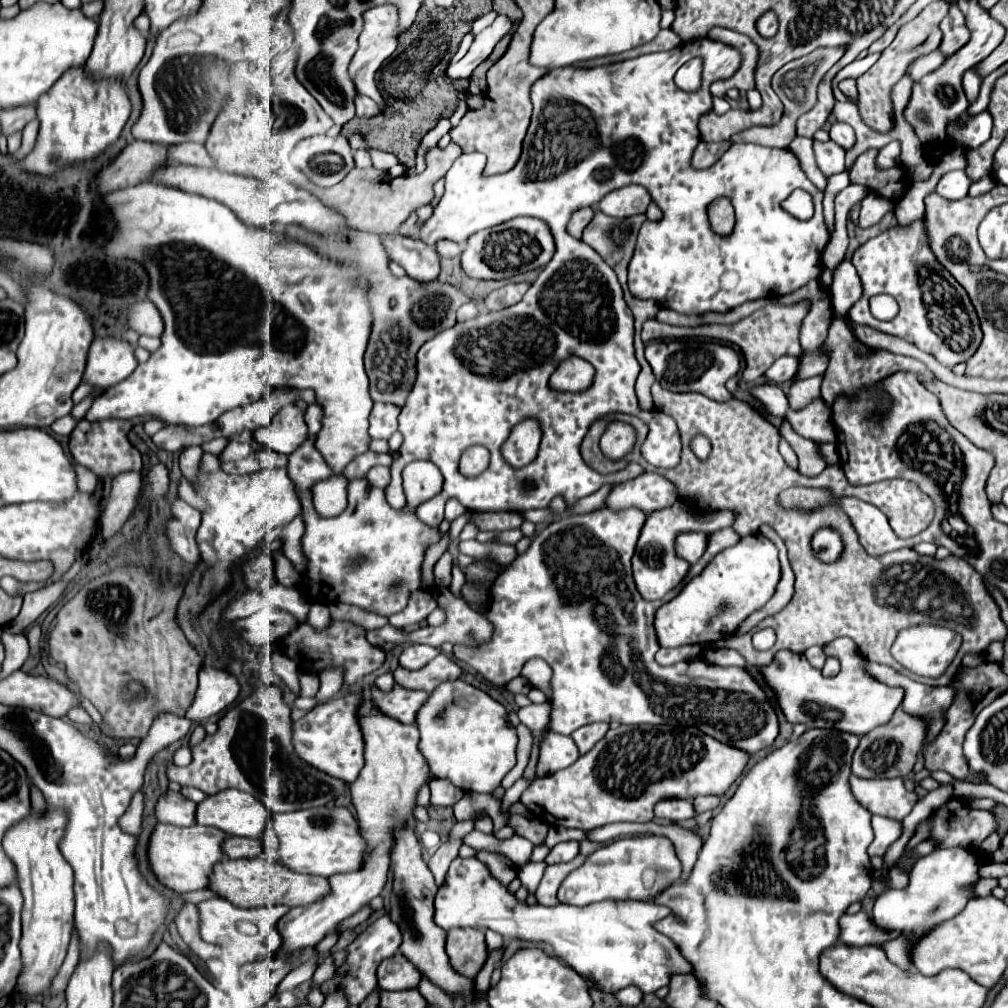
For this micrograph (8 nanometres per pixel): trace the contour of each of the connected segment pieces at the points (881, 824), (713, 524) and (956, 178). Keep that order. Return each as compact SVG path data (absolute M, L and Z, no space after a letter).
M873 816L875 840L869 846L869 856L883 856L885 850L901 836L901 830L903 830L901 822L883 816Z
M675 502L669 508L657 510L655 514L647 516L647 522L641 530L641 538L637 542L637 550L633 556L633 578L637 584L639 594L645 600L661 600L669 590L673 590L683 576L689 570L689 564L675 556L673 540L681 532L693 532L693 530L721 530L727 528L733 522L731 512L715 512L715 514L697 514L693 508L689 508L685 502Z
M953 170L941 176L935 192L945 196L947 200L961 200L967 196L971 186L971 180L967 178L967 174L963 170Z

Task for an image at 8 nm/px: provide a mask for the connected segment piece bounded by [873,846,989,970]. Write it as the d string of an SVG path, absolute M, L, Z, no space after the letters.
M941 848L923 856L915 862L911 870L909 886L903 890L887 890L877 896L873 908L873 922L883 932L899 932L897 938L891 938L881 944L889 962L901 966L901 970L915 970L913 966L913 946L919 938L923 938L929 930L955 918L971 898L977 898L975 884L981 880L979 870L989 862L989 858L981 852L965 850L965 848Z

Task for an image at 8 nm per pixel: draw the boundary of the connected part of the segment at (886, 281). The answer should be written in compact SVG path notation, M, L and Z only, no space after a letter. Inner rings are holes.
M921 220L913 222L909 228L897 226L867 240L857 248L851 262L863 282L863 298L849 310L851 320L911 342L933 354L943 366L967 362L973 352L977 352L983 338L977 312L965 288L933 256ZM875 294L889 294L897 300L899 314L893 320L881 322L873 318L869 298Z

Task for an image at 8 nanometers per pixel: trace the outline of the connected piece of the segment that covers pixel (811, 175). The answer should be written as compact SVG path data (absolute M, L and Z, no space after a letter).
M797 136L791 144L789 144L789 150L793 150L801 162L801 168L805 170L807 178L821 186L821 190L825 190L825 182L827 178L821 174L821 170L817 168L815 164L815 154L813 154L813 138L805 138L805 136Z

